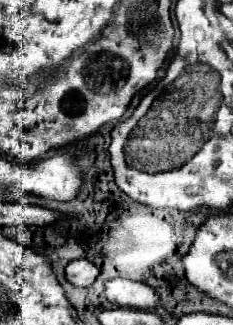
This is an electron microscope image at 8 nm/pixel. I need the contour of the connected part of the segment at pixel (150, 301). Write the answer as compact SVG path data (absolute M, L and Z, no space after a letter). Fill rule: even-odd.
M112 279L106 283L106 297L108 301L120 307L136 307L136 309L156 309L162 305L160 295L154 287L142 281L130 279Z

